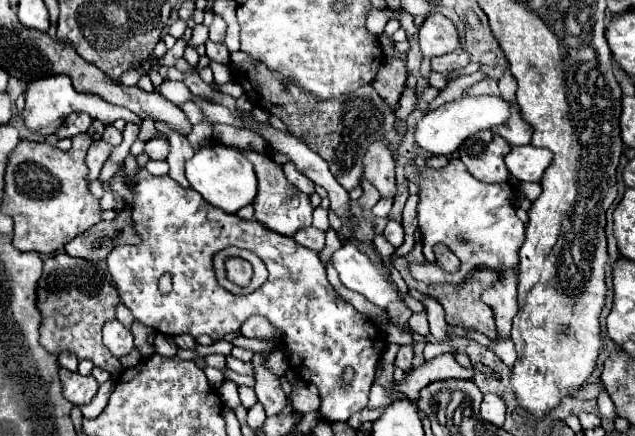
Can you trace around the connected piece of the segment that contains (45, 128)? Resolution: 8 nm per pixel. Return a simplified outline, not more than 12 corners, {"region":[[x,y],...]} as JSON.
{"region":[[67,75],[26,86],[28,130],[54,134],[74,110],[114,124],[142,119],[98,96],[76,92]]}

